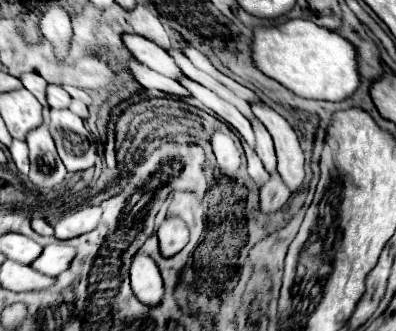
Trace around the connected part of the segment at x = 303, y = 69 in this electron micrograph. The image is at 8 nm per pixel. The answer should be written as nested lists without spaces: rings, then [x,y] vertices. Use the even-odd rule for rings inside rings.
[[[288,20],[280,26],[256,28],[252,38],[256,66],[294,94],[312,100],[342,102],[360,86],[356,48],[340,34],[312,24],[310,20]]]

